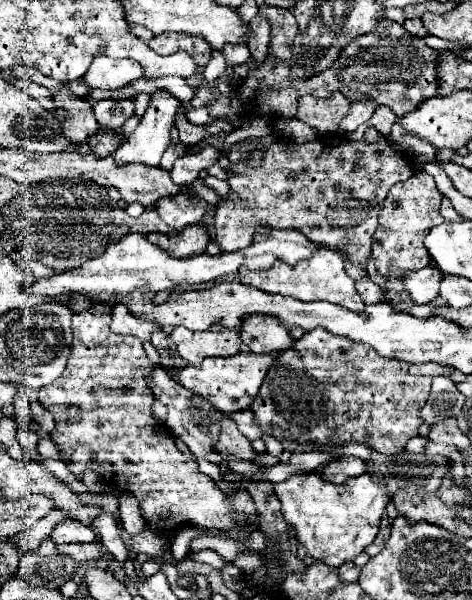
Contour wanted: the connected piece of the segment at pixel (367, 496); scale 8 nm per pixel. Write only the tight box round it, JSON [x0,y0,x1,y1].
[274,472,388,568]

